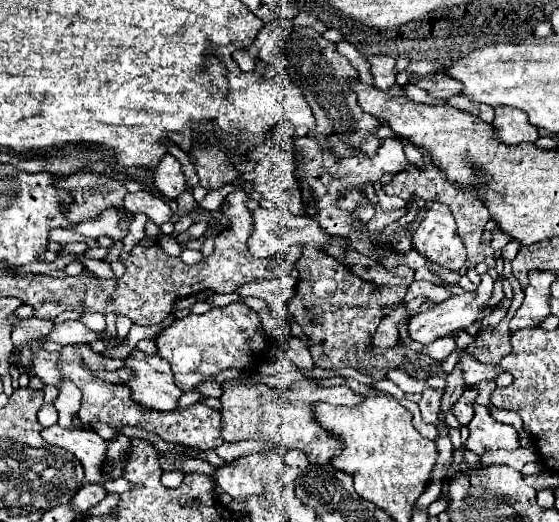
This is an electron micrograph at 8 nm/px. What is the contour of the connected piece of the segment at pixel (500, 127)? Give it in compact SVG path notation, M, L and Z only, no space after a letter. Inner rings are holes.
M497 106L495 108L495 118L493 118L493 128L497 140L501 140L507 146L523 144L523 142L535 142L539 138L539 132L535 126L529 124L527 114L509 108L509 106Z

